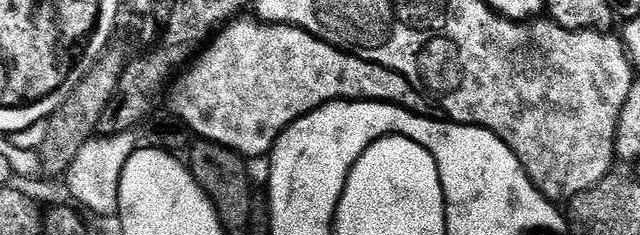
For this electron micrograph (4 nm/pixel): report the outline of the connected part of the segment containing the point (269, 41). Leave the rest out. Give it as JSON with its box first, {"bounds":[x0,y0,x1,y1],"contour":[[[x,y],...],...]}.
{"bounds":[167,18,430,158],"contour":[[[256,18],[230,20],[215,33],[211,43],[199,53],[198,59],[184,74],[180,81],[176,80],[171,85],[167,93],[169,110],[190,131],[197,132],[195,135],[199,139],[231,148],[244,158],[267,157],[276,145],[276,139],[293,122],[335,100],[373,100],[376,104],[397,104],[417,116],[426,116],[430,112],[428,97],[407,75],[395,73],[387,66],[364,60],[359,54],[327,44],[302,28],[290,24],[267,24]]]}

